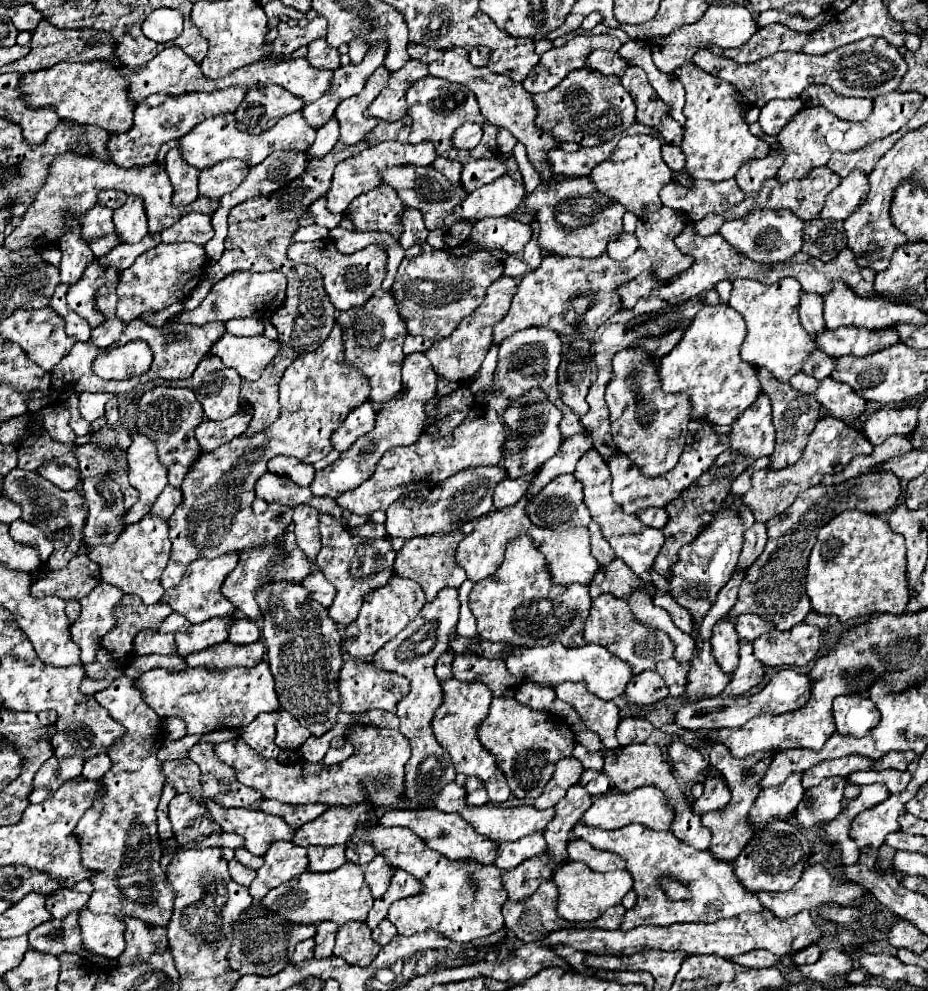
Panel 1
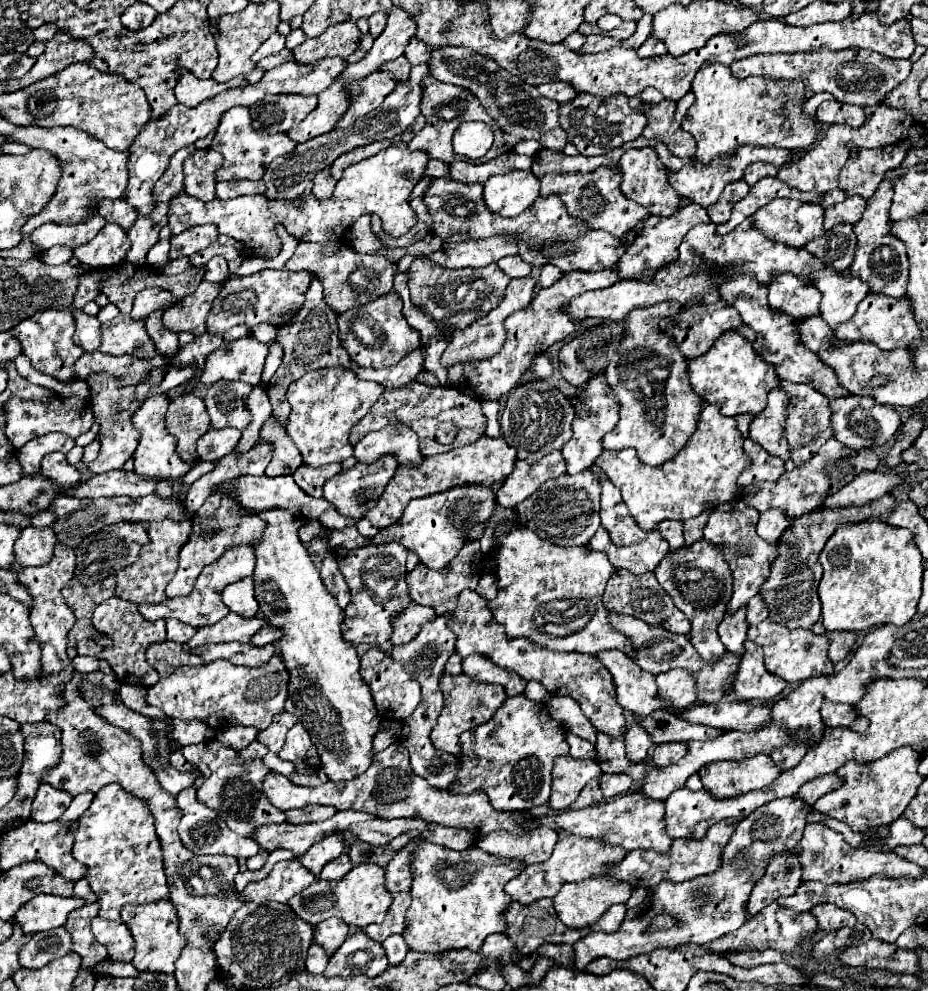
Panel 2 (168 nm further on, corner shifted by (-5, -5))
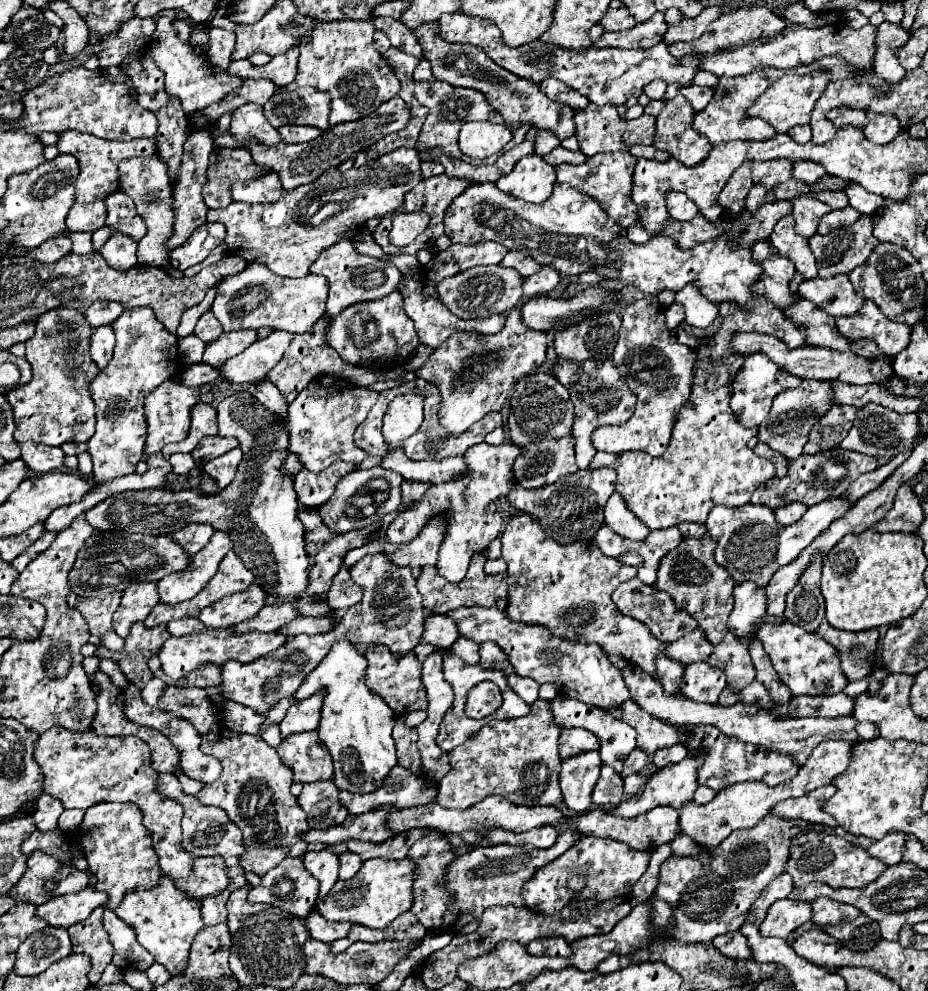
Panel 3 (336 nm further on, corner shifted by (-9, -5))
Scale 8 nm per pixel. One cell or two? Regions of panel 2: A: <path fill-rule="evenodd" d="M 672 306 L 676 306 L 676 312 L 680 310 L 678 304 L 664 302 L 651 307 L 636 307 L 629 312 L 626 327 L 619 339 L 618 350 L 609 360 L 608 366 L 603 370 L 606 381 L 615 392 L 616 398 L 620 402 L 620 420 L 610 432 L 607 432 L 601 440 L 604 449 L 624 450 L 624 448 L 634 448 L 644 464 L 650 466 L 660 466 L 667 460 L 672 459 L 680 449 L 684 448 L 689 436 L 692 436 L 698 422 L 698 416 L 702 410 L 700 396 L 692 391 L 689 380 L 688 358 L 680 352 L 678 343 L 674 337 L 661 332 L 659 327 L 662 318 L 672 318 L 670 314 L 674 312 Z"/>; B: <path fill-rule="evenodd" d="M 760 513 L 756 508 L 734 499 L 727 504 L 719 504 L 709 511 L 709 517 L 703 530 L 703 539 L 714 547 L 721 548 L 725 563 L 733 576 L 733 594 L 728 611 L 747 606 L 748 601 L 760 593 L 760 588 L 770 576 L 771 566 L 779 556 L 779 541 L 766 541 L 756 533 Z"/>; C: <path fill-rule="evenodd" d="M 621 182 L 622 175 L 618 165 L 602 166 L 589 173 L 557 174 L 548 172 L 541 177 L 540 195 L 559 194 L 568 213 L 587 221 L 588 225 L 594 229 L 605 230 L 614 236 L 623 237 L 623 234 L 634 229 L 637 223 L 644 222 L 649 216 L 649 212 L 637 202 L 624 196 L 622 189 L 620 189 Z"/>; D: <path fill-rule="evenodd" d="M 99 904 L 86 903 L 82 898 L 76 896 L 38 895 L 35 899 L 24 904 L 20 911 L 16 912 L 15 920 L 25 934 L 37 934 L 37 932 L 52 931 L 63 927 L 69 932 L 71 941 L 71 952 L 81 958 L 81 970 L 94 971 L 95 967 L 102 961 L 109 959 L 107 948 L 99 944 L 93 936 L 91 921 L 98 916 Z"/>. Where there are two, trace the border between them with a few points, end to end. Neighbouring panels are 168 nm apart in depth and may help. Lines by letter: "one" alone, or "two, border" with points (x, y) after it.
A: one
B: one
C: one
D: two, border (86, 903), (82, 907), (73, 910), (65, 919), (63, 926)

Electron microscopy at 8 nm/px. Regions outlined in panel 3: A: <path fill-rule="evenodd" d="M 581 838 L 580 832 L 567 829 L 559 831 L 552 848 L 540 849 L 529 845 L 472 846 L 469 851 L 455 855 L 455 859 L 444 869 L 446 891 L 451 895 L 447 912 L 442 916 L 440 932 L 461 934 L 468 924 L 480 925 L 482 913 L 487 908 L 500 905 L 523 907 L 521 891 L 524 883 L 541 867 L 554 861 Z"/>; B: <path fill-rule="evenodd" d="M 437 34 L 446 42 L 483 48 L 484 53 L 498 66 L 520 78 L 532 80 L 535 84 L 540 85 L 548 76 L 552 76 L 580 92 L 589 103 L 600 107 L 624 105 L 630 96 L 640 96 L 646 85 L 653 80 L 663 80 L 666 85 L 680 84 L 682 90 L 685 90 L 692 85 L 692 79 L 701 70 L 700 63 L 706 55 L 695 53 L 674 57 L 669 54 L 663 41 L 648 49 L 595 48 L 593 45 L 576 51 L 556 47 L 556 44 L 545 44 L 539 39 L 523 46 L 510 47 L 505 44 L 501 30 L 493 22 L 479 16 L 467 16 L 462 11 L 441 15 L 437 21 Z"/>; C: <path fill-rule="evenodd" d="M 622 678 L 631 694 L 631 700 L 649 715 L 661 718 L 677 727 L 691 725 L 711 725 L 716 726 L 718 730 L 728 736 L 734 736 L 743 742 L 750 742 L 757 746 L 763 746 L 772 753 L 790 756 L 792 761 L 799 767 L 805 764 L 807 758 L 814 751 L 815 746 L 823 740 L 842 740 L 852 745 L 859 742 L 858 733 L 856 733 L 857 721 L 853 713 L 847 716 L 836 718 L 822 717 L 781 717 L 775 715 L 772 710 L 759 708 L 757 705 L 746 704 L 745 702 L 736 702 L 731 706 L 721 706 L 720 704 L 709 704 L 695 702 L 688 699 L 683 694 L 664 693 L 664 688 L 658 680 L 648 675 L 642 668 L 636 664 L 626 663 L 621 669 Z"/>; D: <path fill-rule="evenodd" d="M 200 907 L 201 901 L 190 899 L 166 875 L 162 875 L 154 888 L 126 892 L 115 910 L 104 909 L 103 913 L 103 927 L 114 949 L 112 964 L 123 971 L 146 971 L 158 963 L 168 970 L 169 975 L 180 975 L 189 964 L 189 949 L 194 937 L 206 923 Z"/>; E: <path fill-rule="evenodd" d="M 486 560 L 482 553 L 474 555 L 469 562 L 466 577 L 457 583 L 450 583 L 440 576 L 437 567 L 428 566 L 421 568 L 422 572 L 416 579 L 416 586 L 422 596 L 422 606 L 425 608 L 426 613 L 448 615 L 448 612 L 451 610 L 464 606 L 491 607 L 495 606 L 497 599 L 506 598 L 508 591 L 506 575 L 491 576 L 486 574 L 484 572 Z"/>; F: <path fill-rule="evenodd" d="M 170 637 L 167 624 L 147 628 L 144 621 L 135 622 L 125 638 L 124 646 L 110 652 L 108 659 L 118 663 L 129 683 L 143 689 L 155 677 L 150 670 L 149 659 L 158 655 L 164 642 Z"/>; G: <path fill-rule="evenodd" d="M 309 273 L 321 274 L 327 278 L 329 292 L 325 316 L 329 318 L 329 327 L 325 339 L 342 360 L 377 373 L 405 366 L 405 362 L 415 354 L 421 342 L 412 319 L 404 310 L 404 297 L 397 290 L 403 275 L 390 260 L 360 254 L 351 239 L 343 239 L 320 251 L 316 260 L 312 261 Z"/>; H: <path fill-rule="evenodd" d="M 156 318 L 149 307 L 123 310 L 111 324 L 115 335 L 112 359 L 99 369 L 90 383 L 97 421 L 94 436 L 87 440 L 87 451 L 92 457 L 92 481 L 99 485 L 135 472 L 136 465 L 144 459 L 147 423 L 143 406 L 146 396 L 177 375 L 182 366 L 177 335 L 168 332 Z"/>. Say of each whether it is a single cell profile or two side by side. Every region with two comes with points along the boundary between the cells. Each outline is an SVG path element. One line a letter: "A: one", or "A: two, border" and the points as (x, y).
A: one
B: one
C: one
D: two, border (112, 911), (133, 929), (137, 941), (155, 962)
E: one
F: one
G: two, border (396, 290), (377, 299), (352, 303), (329, 319)
H: one

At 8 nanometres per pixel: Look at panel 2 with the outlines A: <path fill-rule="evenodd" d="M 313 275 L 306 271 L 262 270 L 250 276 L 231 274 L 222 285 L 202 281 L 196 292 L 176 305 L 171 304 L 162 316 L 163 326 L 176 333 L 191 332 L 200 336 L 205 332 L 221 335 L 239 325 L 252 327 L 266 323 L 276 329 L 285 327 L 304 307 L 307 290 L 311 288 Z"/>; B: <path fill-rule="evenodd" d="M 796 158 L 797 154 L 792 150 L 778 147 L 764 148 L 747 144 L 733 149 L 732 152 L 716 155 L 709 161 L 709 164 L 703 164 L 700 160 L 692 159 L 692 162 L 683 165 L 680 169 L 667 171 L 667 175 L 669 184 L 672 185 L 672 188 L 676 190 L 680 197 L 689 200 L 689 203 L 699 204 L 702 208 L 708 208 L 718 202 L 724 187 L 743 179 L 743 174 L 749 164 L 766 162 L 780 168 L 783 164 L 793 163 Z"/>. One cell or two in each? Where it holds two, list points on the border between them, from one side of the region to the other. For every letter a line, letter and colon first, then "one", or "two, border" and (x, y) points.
A: two, border (221, 285), (207, 313), (205, 322), (207, 330)
B: one

